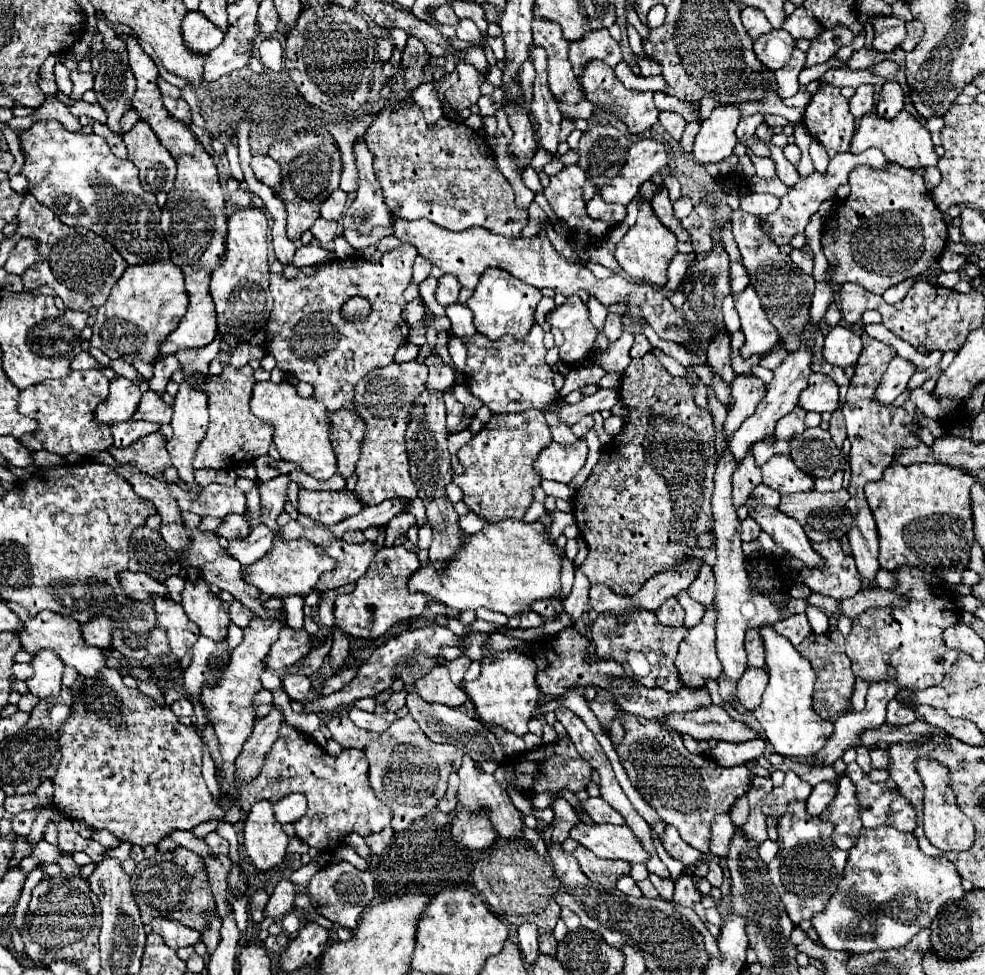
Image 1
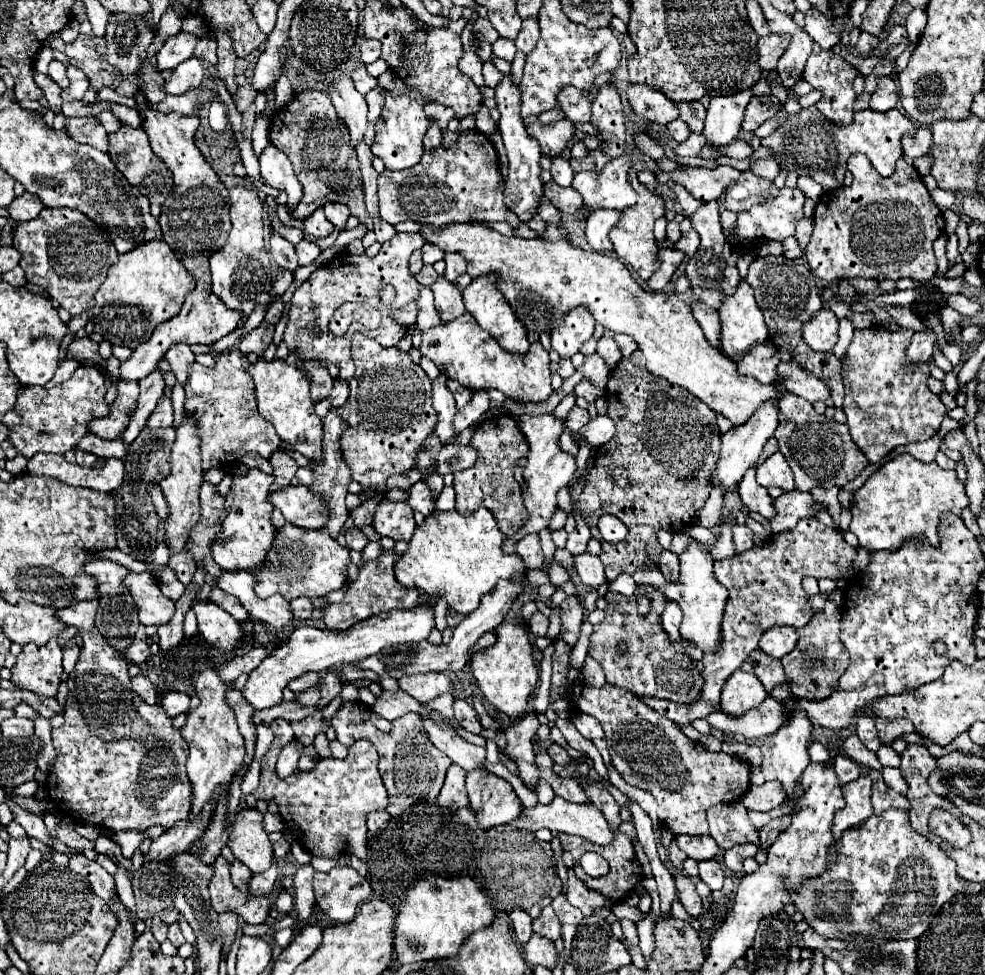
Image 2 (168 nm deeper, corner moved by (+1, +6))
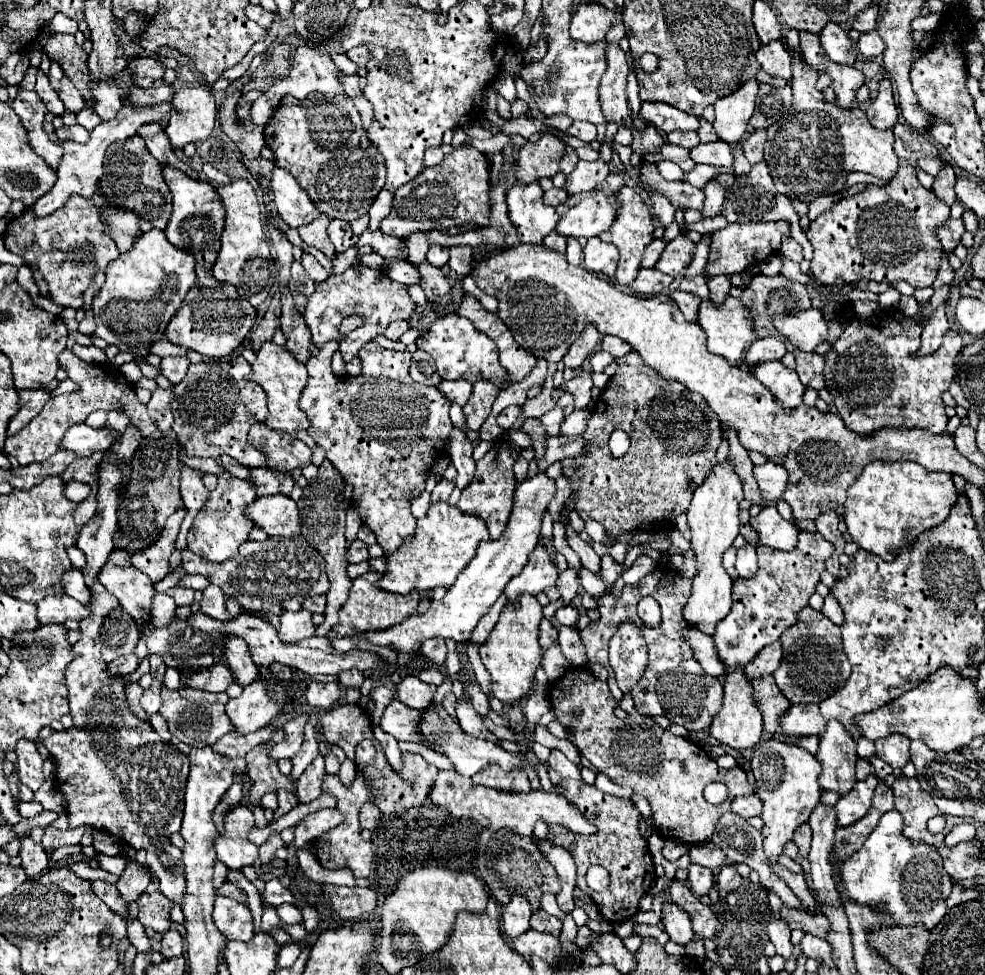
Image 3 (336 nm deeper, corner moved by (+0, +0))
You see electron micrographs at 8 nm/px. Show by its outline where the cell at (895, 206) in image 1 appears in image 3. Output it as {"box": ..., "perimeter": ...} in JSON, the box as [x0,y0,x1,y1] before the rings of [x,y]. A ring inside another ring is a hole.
{"box":[807,161,949,289],"perimeter":[[[899,161],[897,175],[883,187],[869,185],[863,193],[839,199],[831,209],[821,213],[807,229],[807,239],[813,245],[811,275],[817,283],[835,285],[837,277],[845,283],[857,283],[861,279],[869,281],[907,281],[915,289],[931,287],[941,263],[941,241],[937,237],[937,227],[949,219],[949,207],[941,203],[933,191],[925,189],[917,181],[917,171],[909,161]]]}

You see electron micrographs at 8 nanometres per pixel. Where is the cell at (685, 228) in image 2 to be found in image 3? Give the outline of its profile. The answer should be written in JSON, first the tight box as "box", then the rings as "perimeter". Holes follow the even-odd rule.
{"box":[655,235,695,277],"perimeter":[[[685,235],[675,237],[673,241],[667,243],[655,269],[663,271],[667,275],[673,275],[673,277],[681,275],[683,269],[687,269],[689,263],[693,261],[693,249],[695,249],[695,243],[691,239],[687,239]]]}

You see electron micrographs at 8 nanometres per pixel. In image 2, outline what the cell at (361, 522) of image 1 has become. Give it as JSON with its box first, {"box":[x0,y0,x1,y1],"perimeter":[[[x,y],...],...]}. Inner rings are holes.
{"box":[406,481,434,515],"perimeter":[[[418,481],[412,485],[410,489],[410,497],[406,501],[414,511],[420,511],[422,515],[430,515],[434,511],[434,495],[430,493],[430,489],[426,487],[424,481]]]}

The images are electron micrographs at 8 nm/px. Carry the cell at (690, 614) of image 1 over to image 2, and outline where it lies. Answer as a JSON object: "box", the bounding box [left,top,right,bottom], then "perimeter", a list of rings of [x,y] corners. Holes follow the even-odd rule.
{"box":[658,551,680,583],"perimeter":[[[664,551],[660,555],[660,559],[658,559],[658,565],[660,565],[660,571],[666,577],[666,581],[670,581],[670,583],[676,583],[678,581],[678,577],[680,577],[678,555],[674,555],[672,551]]]}

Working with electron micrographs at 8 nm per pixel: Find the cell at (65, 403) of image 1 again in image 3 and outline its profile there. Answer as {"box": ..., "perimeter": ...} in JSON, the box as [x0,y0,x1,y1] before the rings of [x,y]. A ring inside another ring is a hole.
{"box":[5,349,157,465],"perimeter":[[[67,349],[61,353],[61,367],[67,369],[67,375],[77,383],[77,389],[67,395],[51,397],[45,403],[45,407],[39,411],[39,415],[35,419],[31,419],[19,433],[7,435],[5,453],[11,455],[13,459],[17,459],[19,465],[31,465],[31,463],[45,461],[51,455],[55,455],[59,451],[61,439],[67,433],[67,429],[75,423],[85,421],[87,415],[95,409],[105,409],[105,411],[121,409],[121,411],[125,411],[130,422],[137,423],[137,427],[145,437],[157,431],[155,423],[151,423],[151,419],[147,415],[146,405],[141,405],[135,399],[133,385],[119,373],[119,369],[115,369],[113,365],[89,365],[85,361],[79,361],[79,357],[75,357]]]}

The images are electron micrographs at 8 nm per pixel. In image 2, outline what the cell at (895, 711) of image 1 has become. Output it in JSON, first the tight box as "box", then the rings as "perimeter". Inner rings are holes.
{"box":[876,719,914,745],"perimeter":[[[876,719],[876,729],[878,729],[878,739],[882,745],[892,745],[896,739],[914,733],[914,725],[906,719],[894,719],[894,721],[880,721]]]}

